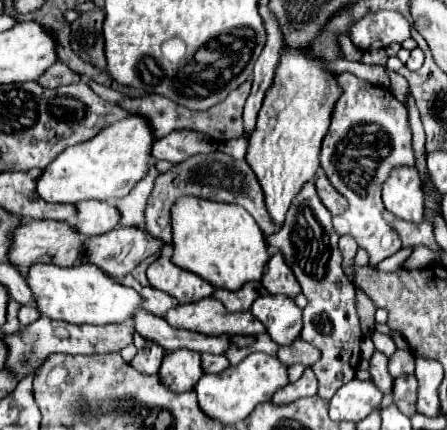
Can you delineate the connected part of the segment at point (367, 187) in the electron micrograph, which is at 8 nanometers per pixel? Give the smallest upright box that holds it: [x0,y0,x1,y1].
[320,72,414,264]

